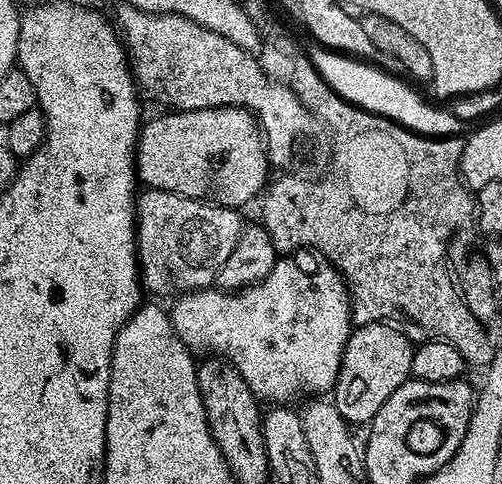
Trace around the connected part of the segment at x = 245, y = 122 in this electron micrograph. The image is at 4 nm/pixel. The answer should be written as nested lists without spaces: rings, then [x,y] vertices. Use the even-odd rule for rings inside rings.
[[[223,106],[167,112],[170,112],[167,116],[158,116],[155,120],[147,119],[138,134],[136,176],[141,183],[143,180],[146,188],[168,190],[184,198],[206,200],[209,204],[219,204],[238,210],[241,209],[241,204],[248,203],[254,195],[257,197],[267,187],[268,149],[259,121],[250,109]]]

